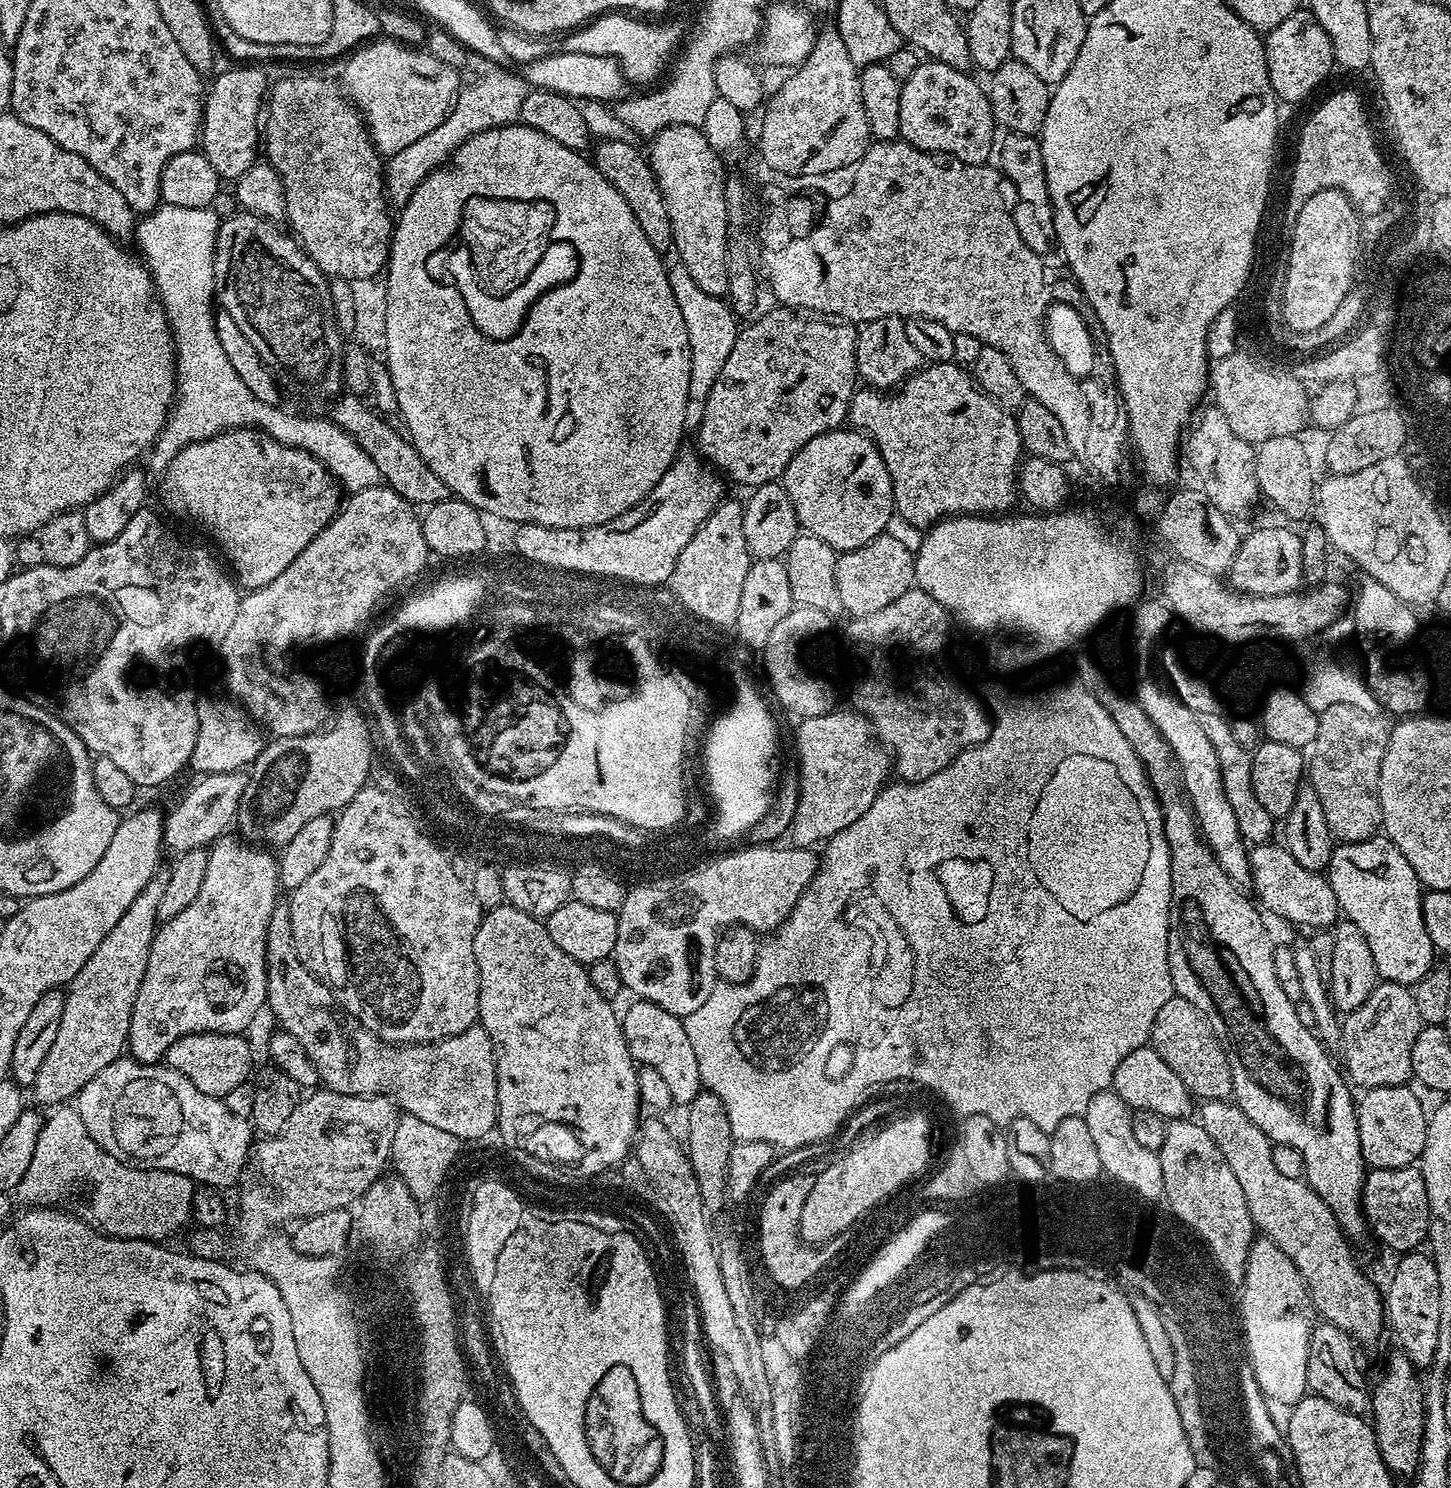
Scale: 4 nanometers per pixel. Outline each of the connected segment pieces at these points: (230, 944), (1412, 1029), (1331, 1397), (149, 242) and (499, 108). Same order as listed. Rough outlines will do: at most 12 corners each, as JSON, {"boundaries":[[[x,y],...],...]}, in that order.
{"boundaries":[[[225,834],[152,939],[140,1064],[243,1033],[268,998],[278,860]],[[1377,983],[1342,1020],[1360,1090],[1407,1085],[1421,1027],[1409,985]],[[1317,1323],[1308,1335],[1311,1395],[1360,1414],[1370,1392],[1353,1341]],[[161,203],[137,223],[174,333],[167,427],[259,426],[345,489],[378,466],[328,418],[259,401],[213,320],[215,207]],[[519,71],[486,73],[441,125],[390,157],[402,206],[471,136],[519,121]]]}

